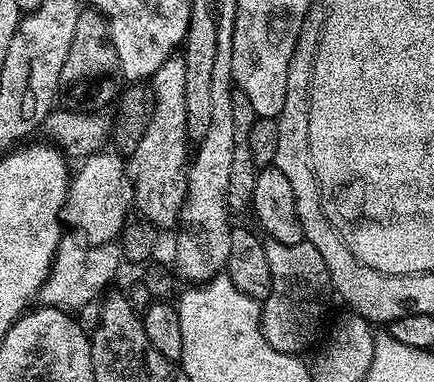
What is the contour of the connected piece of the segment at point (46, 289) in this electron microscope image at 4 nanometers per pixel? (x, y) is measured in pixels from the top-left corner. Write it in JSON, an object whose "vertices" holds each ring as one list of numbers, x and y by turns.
{"vertices":[[63,235,46,281,38,291,37,299,45,307,60,308,71,314,77,313,77,308,92,303,94,299,97,301,107,291,105,288,113,282,121,264,124,264,123,251,117,243,89,244,77,235]]}

